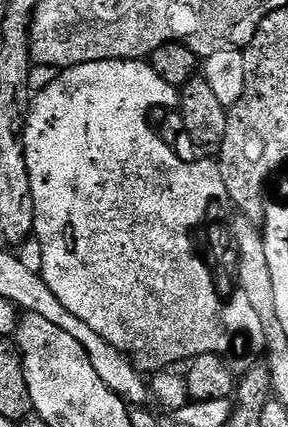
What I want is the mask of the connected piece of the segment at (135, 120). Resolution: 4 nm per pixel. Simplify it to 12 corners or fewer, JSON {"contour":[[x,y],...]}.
{"contour":[[146,60],[61,69],[26,161],[40,275],[153,374],[266,352],[218,298],[230,195]]}

